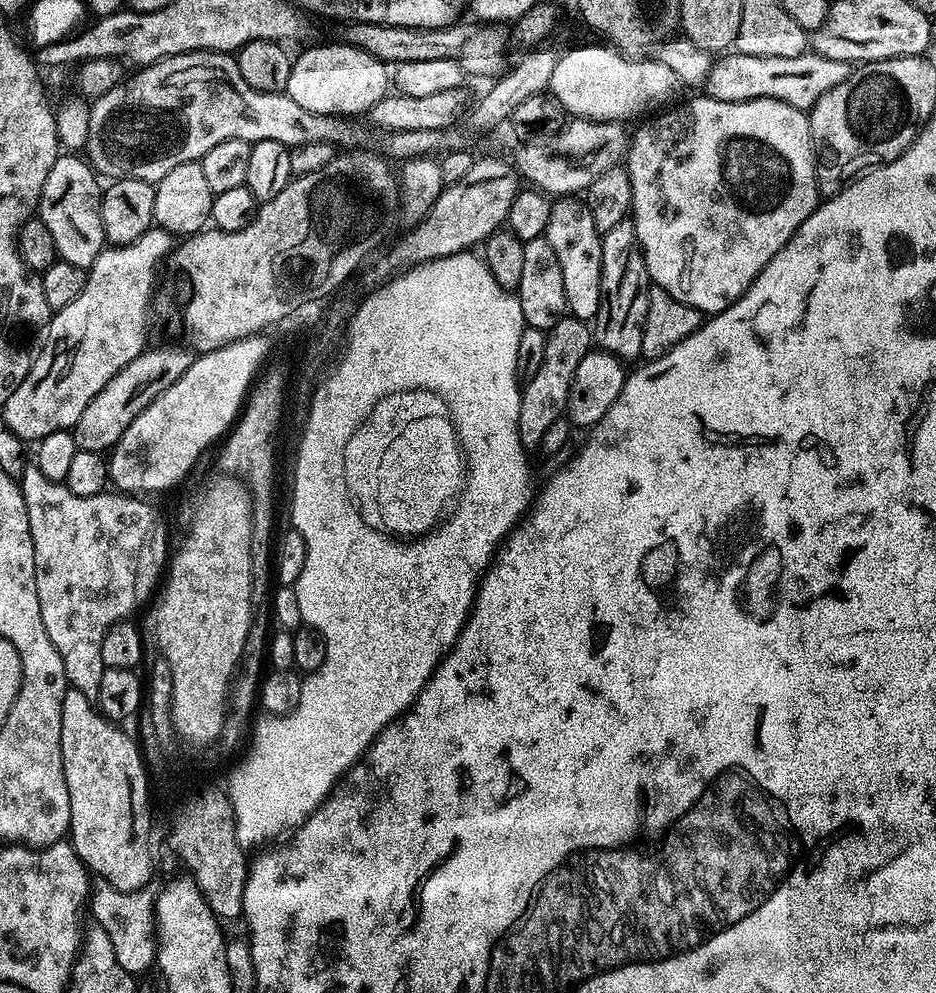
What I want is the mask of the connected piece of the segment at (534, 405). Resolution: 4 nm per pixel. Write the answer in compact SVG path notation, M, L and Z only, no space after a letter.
M565 314L553 328L547 329L546 355L542 358L542 366L538 366L538 374L527 380L520 393L518 434L525 449L532 450L539 446L542 434L546 434L550 425L565 415L570 382L574 382L574 370L578 370L578 362L582 362L582 358L586 358L586 354L593 351L593 348L594 332L587 320Z

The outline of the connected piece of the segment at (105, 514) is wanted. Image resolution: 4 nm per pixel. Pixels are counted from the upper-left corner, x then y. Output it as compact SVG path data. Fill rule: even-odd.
M35 466L25 468L18 483L28 507L34 542L42 626L50 634L54 650L62 654L69 685L96 702L105 669L102 638L110 626L129 619L131 612L153 595L170 556L168 528L144 501L147 499L136 494L105 490L93 496L79 496Z

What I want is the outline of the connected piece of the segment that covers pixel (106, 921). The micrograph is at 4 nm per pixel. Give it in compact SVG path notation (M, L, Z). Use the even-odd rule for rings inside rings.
M100 876L89 881L88 910L92 912L91 919L110 937L118 964L133 976L148 969L155 961L156 898L157 893L151 887L128 893L110 886Z

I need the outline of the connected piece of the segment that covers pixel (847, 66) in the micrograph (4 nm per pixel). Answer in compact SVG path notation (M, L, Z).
M811 50L798 54L798 58L758 58L733 51L724 54L713 63L702 88L707 95L722 102L746 102L758 98L774 98L795 108L811 110L838 82L852 72L853 65L846 60L819 56Z

